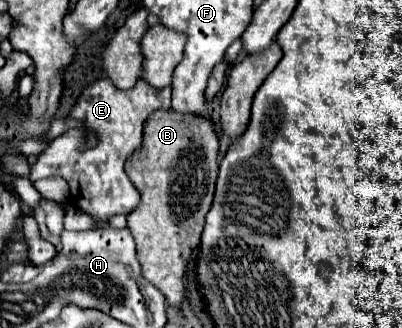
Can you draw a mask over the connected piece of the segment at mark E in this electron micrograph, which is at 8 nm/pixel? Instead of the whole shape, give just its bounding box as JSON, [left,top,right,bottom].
[30,78,170,220]

